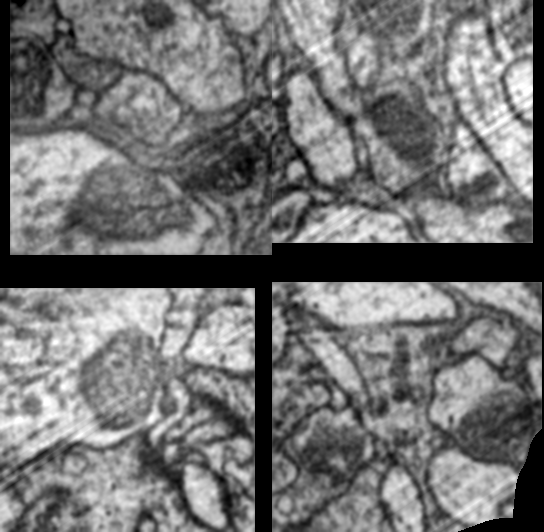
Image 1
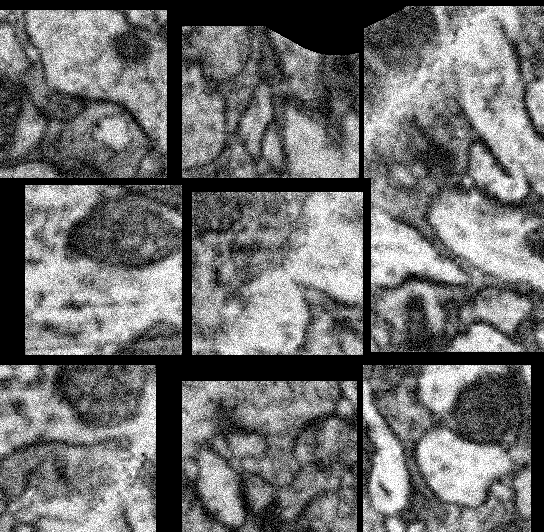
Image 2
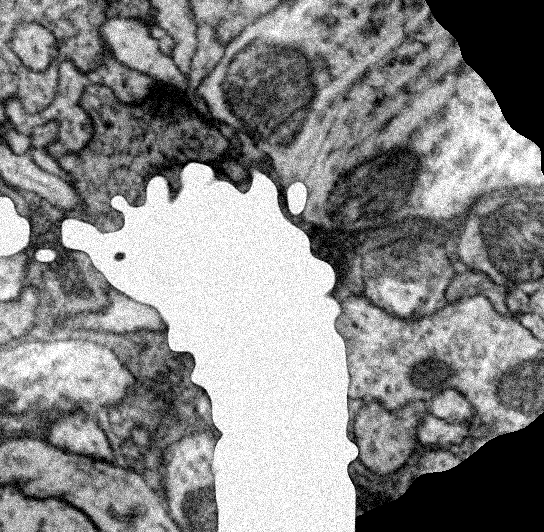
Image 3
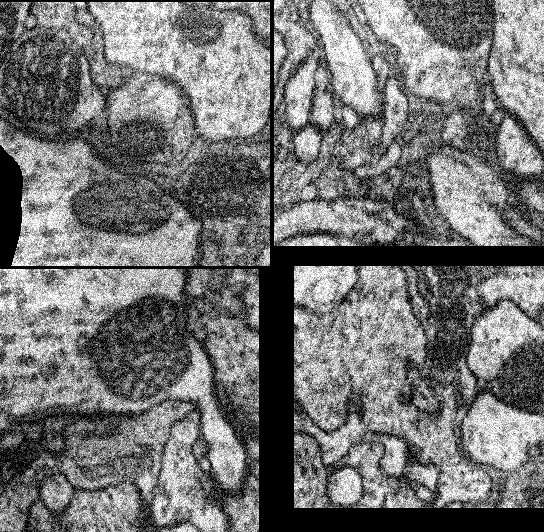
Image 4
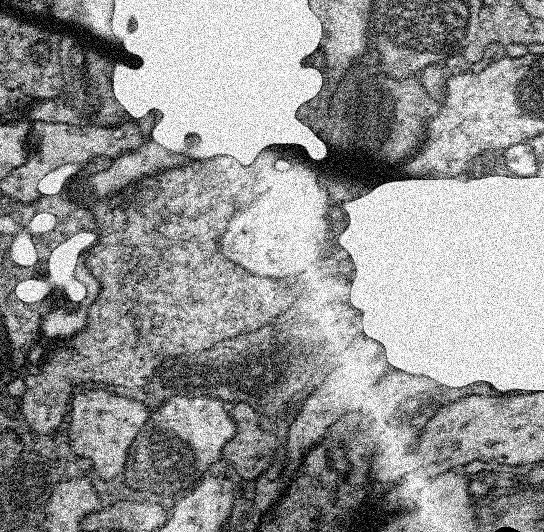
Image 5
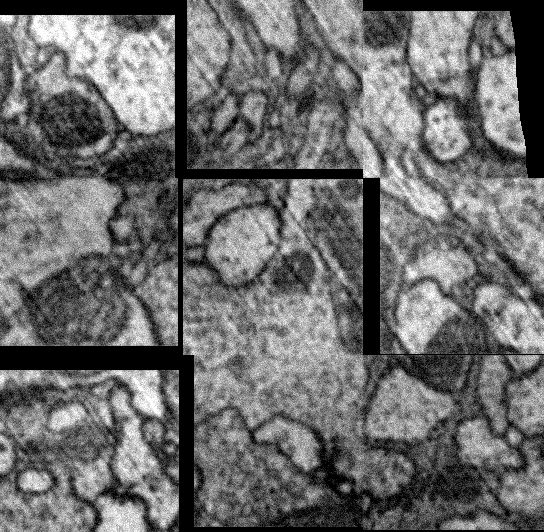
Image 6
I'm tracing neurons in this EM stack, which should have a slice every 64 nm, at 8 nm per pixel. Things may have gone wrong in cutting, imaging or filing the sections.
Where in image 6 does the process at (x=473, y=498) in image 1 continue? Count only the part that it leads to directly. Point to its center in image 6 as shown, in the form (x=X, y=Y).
(x=405, y=410)

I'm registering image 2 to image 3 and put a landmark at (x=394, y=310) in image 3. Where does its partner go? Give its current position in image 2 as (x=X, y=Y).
(x=129, y=124)

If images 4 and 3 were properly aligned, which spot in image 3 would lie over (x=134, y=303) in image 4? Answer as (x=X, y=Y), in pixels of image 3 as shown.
(x=306, y=120)

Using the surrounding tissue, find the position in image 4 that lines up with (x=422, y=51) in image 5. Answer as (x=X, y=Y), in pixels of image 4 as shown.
(x=80, y=88)

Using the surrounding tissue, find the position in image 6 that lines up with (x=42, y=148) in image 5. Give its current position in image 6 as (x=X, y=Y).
(x=130, y=485)

